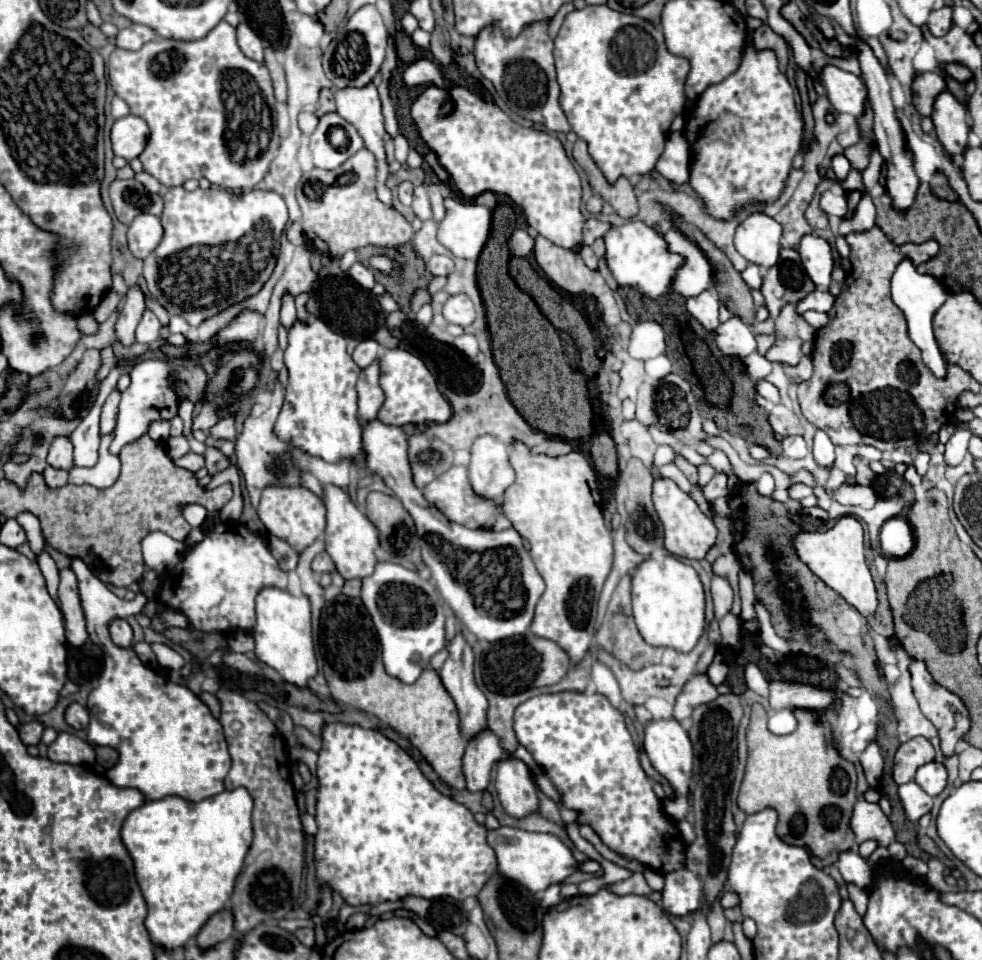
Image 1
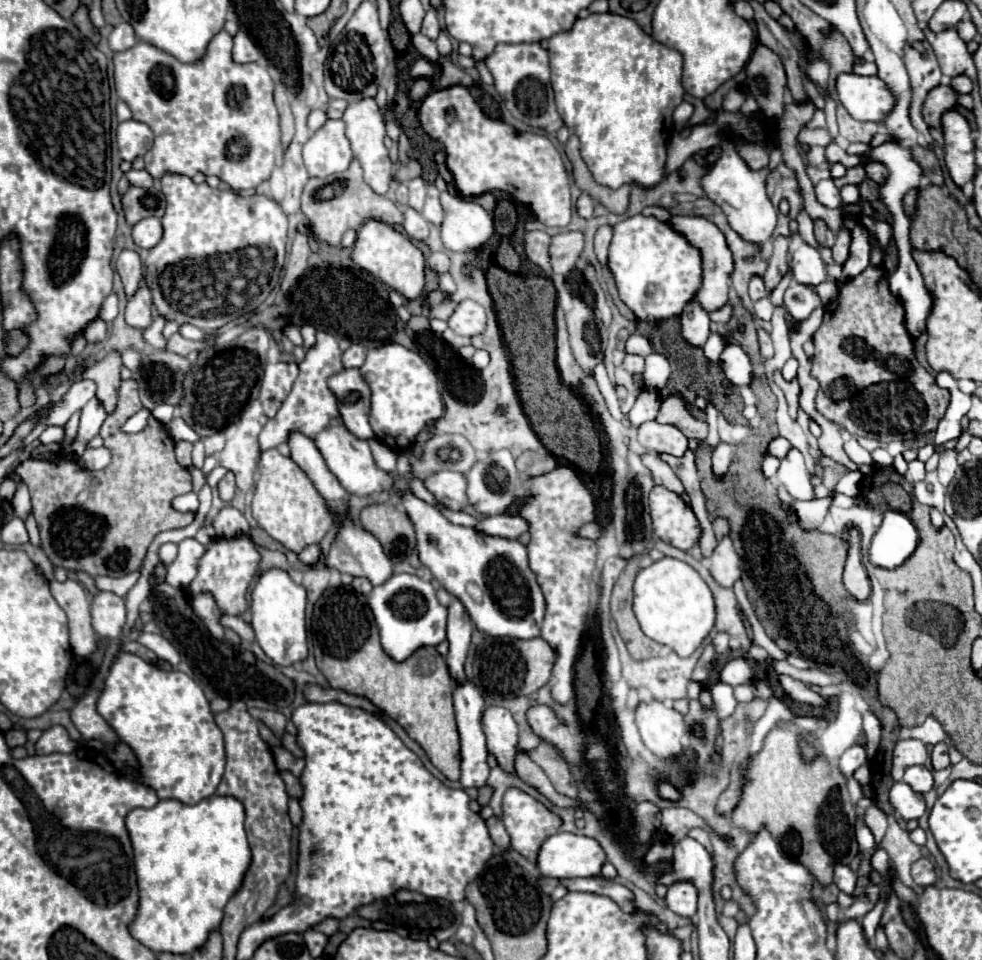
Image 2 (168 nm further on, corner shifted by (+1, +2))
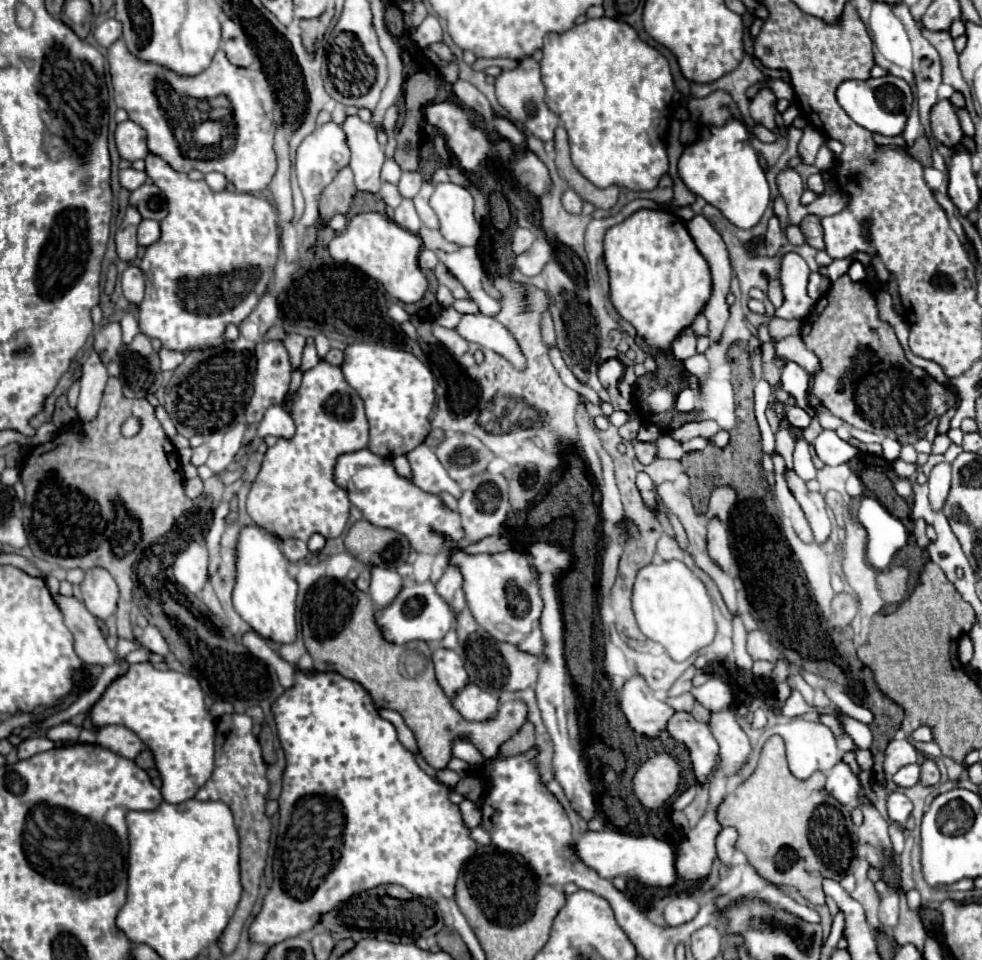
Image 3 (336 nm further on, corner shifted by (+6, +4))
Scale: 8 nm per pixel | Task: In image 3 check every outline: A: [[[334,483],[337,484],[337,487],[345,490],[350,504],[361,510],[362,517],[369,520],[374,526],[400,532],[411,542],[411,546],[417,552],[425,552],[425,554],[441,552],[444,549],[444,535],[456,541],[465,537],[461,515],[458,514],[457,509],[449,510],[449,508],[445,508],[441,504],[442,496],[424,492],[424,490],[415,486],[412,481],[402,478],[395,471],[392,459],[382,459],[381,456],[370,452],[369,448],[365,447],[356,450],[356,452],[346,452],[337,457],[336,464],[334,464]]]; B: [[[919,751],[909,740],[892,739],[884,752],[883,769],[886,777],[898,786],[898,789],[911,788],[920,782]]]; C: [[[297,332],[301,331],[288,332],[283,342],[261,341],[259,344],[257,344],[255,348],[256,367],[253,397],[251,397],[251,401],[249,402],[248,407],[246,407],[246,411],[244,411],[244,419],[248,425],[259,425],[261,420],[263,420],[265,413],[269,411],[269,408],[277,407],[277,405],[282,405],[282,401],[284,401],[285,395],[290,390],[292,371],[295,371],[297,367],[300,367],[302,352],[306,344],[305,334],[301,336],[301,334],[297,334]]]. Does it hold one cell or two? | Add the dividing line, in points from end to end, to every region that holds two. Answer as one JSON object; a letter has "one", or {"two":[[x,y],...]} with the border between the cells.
{"A":"one","B":{"two":[[919,762],[902,765],[889,778]]},"C":{"two":[[282,342],[288,353],[292,370]]}}

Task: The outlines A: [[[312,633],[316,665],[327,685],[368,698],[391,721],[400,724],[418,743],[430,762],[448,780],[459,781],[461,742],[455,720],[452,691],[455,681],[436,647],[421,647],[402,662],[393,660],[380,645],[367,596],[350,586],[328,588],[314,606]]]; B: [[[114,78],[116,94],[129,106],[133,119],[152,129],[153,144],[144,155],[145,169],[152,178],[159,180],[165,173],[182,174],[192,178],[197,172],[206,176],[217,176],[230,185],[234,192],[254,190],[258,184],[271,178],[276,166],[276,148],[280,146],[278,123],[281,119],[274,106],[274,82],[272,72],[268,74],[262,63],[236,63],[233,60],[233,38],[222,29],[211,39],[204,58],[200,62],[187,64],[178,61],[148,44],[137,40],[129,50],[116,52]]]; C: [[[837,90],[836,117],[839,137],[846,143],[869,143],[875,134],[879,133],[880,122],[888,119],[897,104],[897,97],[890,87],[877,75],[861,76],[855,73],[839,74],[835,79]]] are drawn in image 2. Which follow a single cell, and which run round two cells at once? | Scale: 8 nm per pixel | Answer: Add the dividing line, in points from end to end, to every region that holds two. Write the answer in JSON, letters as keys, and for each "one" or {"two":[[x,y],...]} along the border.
{"A":"one","B":"one","C":{"two":[[837,101],[856,119],[878,123]]}}

